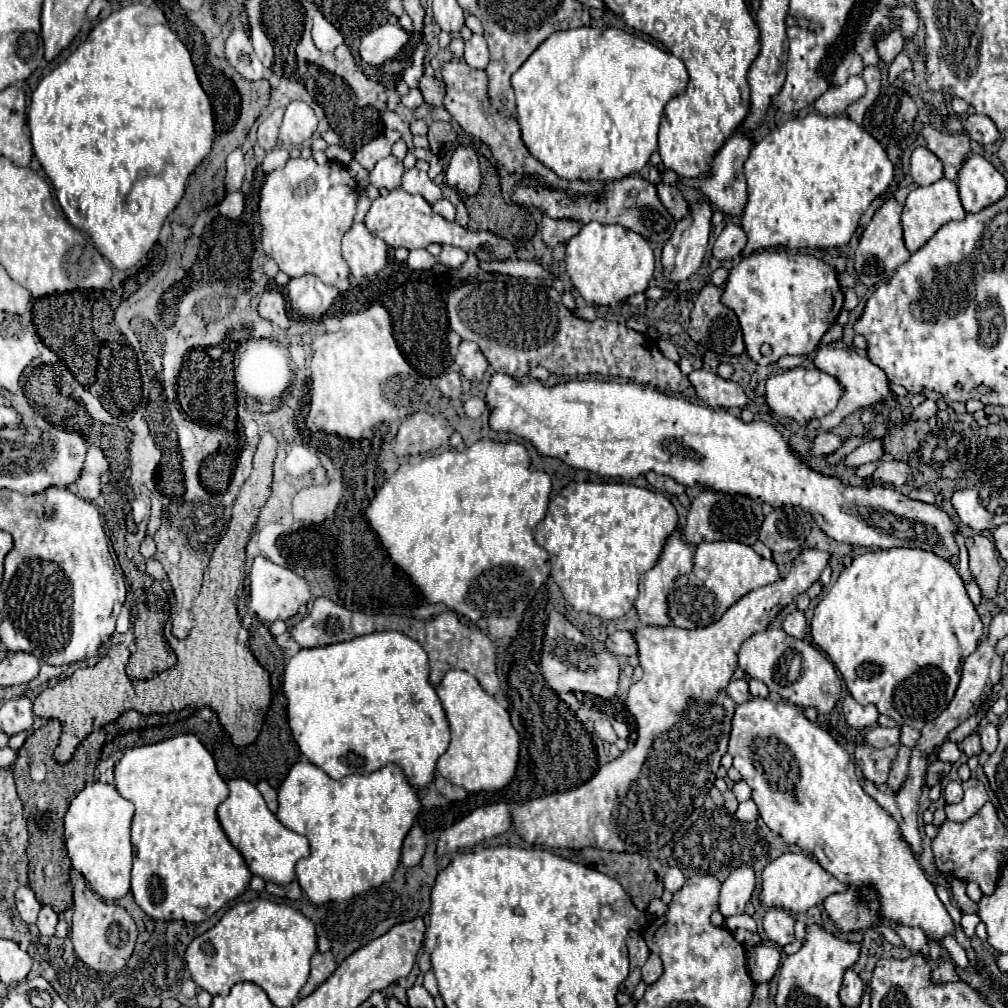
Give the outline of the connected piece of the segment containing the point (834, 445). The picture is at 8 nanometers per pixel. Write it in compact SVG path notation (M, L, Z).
M818 432L810 442L810 456L826 456L834 450L838 450L844 444L844 438L832 434L832 432Z

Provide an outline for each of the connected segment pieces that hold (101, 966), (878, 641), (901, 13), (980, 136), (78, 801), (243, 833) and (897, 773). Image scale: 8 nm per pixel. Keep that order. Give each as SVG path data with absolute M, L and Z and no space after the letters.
M82 876L74 882L74 920L70 932L74 954L96 972L116 972L130 960L136 944L136 924L132 916L118 904L104 902L84 882Z
M890 548L856 556L852 564L842 570L834 586L814 608L810 632L812 640L842 674L856 702L874 704L880 714L890 716L898 726L920 730L928 720L936 720L950 704L960 682L958 666L962 658L976 650L982 638L982 622L954 564L926 550Z
M894 6L890 10L889 19L891 24L894 18L902 20L904 38L912 38L914 32L918 30L918 14L914 12L914 8L910 8L910 6Z
M970 114L964 120L964 128L966 128L968 136L972 140L976 140L978 144L994 144L1000 136L994 122L988 116L982 116L982 114Z
M86 784L86 788L70 802L64 816L64 838L66 850L72 860L72 868L78 870L96 894L104 900L124 898L130 890L132 870L132 844L130 844L130 822L134 806L124 800L118 790L110 784Z
M234 778L228 782L228 798L218 806L216 816L226 832L230 844L244 856L252 874L264 878L266 882L276 882L286 886L294 880L294 864L310 854L308 840L278 822L278 818L268 810L258 788L244 778Z
M900 744L898 746L898 756L892 762L892 768L890 768L890 774L888 774L888 782L886 782L890 790L896 792L902 786L902 782L904 782L904 778L908 774L908 760L910 760L910 748Z

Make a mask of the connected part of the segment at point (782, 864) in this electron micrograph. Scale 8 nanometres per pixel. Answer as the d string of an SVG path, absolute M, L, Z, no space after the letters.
M782 854L780 858L776 858L774 862L770 862L764 872L762 872L762 892L760 892L760 900L764 906L776 906L776 908L784 908L792 914L796 912L804 912L812 906L822 904L830 894L836 892L846 892L850 886L836 880L832 874L828 874L816 858L808 856L808 854Z

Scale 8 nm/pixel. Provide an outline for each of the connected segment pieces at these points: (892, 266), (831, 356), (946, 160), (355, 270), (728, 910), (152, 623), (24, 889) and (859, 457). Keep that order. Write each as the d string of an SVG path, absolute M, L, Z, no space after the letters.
M888 198L872 216L870 224L864 228L864 234L860 238L856 256L854 256L854 266L858 272L858 280L866 286L880 286L890 280L892 272L904 264L910 258L910 252L904 246L902 240L902 226L900 226L900 214L902 214L902 204L896 198Z
M836 340L836 342L830 342L830 344L824 344L816 350L814 358L812 358L814 366L820 368L822 372L828 372L830 376L834 376L840 386L844 388L842 392L842 398L840 398L840 404L836 406L836 410L828 416L824 416L822 419L815 419L807 424L809 430L815 428L824 428L824 430L830 430L834 426L838 426L848 414L852 414L854 410L858 408L864 408L864 406L872 406L876 402L894 402L892 400L892 392L888 388L888 378L886 374L876 366L872 364L864 354L856 352L854 348L848 348L844 344L844 340Z
M926 126L922 130L926 142L928 142L928 150L936 154L936 158L942 162L944 166L944 178L948 180L956 180L956 174L970 150L970 138L966 134L948 134L948 132L940 132L932 126Z
M354 222L342 238L342 256L348 262L354 278L378 274L388 260L384 240L372 236L362 222Z
M734 868L730 876L724 880L720 890L718 910L728 918L734 914L742 914L746 902L752 898L756 888L756 874L752 868Z
M116 540L113 544L114 550L116 550L116 556L118 556L118 562L126 574L126 580L128 580L130 592L134 599L134 608L136 615L134 616L134 635L133 631L129 630L124 634L114 634L110 639L110 644L122 643L128 647L136 636L136 652L130 656L130 662L126 667L126 673L130 679L146 680L153 678L156 674L172 668L176 664L176 654L172 652L172 648L168 646L164 634L162 634L162 628L164 628L164 622L168 620L170 616L170 606L168 602L168 594L164 590L162 584L155 580L150 580L146 574L142 574L134 564L132 560L126 556L126 546L122 540Z
M20 886L16 890L16 910L20 912L20 918L28 924L36 922L36 916L40 912L42 904L36 900L34 892L28 886Z
M870 440L870 442L862 444L860 448L856 448L852 454L848 454L844 466L846 468L858 468L862 464L876 462L882 456L884 456L884 444L882 444L882 440Z

